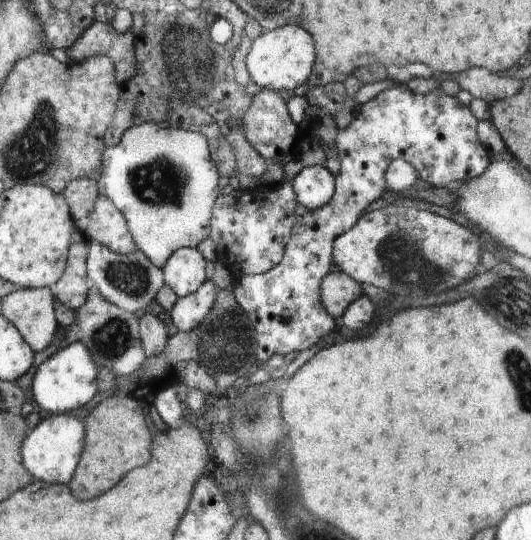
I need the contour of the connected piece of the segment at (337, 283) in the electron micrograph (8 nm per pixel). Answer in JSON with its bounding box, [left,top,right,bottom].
[323,271,362,318]

